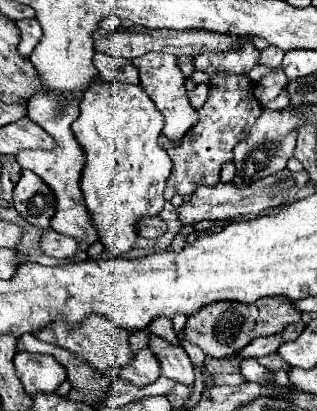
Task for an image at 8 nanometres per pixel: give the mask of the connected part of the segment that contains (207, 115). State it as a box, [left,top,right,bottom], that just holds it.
[159,40,261,200]

